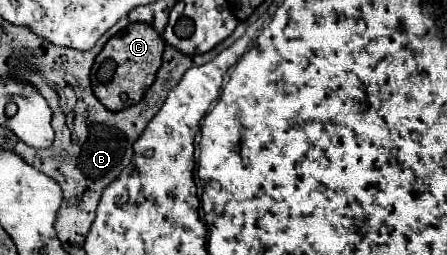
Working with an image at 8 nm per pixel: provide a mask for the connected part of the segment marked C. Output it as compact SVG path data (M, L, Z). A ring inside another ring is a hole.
M133 22L129 24L125 30L121 30L119 34L115 34L99 52L99 56L95 58L95 66L93 66L93 74L91 74L91 84L93 84L93 92L99 98L101 104L105 104L109 110L123 110L127 106L137 104L145 90L153 84L155 74L161 66L161 56L165 50L165 40L161 38L161 34L157 30L153 30L149 24L145 22ZM111 59L117 65L121 66L121 72L117 76L117 66L115 66L115 74L111 80L103 82L97 78L97 70L105 60Z

